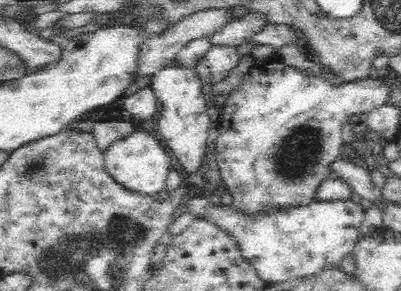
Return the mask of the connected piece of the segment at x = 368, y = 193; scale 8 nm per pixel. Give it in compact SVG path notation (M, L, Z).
M342 157L335 161L331 168L332 172L339 175L355 194L362 197L363 201L367 200L374 204L375 201L384 199L380 188L373 184L370 172L365 171L362 167Z

